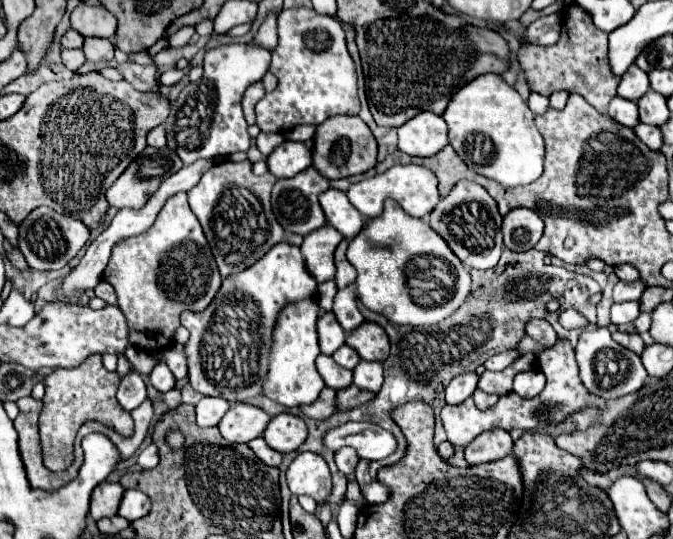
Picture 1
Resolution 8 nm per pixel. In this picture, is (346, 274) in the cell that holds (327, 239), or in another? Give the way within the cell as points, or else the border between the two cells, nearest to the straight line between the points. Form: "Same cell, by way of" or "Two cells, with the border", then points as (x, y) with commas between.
Two cells, with the border (335, 279), (336, 266), (334, 261), (334, 253), (337, 249), (337, 246), (341, 243), (341, 240), (343, 240), (344, 237)

